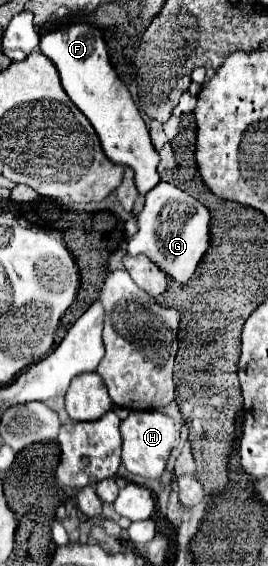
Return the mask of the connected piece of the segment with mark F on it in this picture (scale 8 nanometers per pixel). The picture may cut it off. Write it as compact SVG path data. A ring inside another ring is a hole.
M73 24L63 30L47 32L41 36L39 50L53 60L59 70L61 84L73 104L87 116L91 126L95 128L101 148L105 156L121 166L129 166L135 172L135 188L141 196L145 196L151 188L159 184L159 154L151 142L149 130L131 98L127 86L115 74L105 40L99 36L101 30L89 24Z

